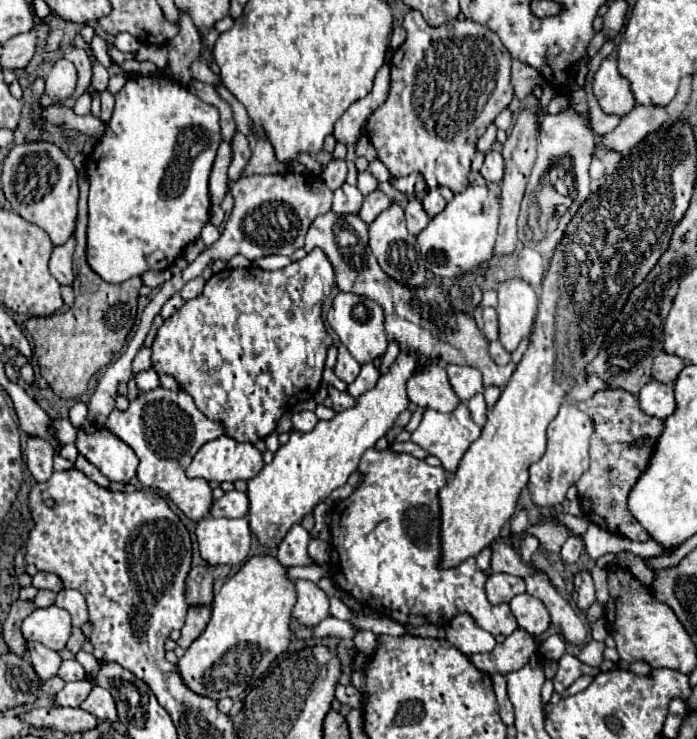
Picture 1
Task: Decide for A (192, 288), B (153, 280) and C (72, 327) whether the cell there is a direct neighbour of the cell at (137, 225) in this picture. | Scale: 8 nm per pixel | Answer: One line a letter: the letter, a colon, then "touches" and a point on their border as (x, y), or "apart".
A: apart
B: touches (155, 270)
C: touches (86, 242)

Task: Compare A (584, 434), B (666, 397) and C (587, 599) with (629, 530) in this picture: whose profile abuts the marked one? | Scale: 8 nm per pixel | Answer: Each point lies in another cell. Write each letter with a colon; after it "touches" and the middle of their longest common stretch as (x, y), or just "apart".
A: touches (589, 439)
B: touches (646, 413)
C: apart

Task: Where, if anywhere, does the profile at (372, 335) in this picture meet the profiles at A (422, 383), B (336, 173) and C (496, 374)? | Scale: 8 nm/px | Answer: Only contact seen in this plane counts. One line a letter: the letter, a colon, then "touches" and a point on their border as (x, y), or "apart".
A: apart
B: apart
C: touches (376, 303)

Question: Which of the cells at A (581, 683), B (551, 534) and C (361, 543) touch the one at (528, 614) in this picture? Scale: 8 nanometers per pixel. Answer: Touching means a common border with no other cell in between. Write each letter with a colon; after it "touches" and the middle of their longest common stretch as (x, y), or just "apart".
A: apart
B: apart
C: touches (512, 614)

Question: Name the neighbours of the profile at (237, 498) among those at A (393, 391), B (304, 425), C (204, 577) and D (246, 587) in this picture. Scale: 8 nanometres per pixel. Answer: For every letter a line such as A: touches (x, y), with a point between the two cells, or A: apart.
A: touches (248, 503)
B: apart
C: apart
D: apart

